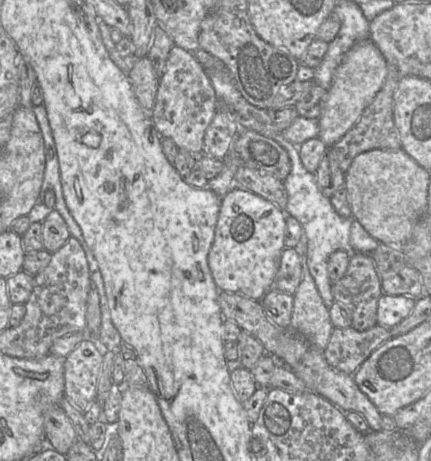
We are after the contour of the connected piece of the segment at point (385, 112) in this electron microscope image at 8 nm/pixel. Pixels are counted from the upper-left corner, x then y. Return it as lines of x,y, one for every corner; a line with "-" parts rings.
388,64
388,72
381,89
375,95
373,101
363,110
356,123
344,134
344,136
332,146
328,146
328,153
335,153
342,172
346,172
353,159
360,153
372,149
400,149
402,148
400,135
393,118
393,96
396,90
400,73
398,69

